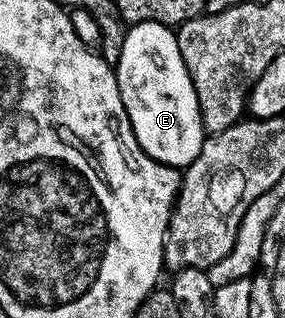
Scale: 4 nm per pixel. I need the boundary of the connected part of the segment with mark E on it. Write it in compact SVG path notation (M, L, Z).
M156 22L134 23L125 36L125 48L121 48L119 63L113 69L121 92L121 104L125 104L125 112L137 136L137 144L141 144L143 151L153 160L163 162L166 166L186 168L195 159L197 152L201 152L205 131L201 108L197 104L197 92L193 88L189 68L185 68L176 31Z

